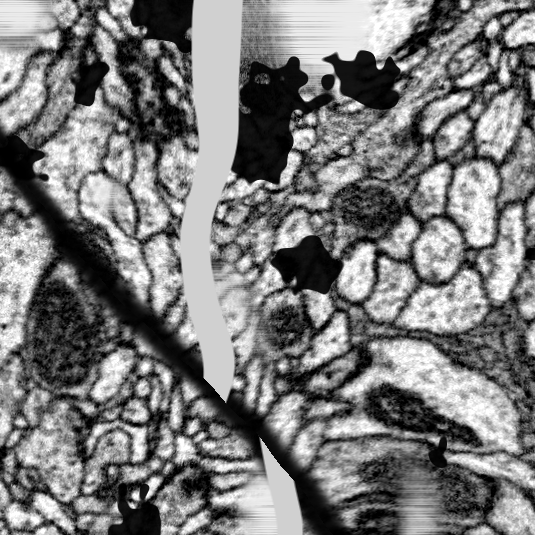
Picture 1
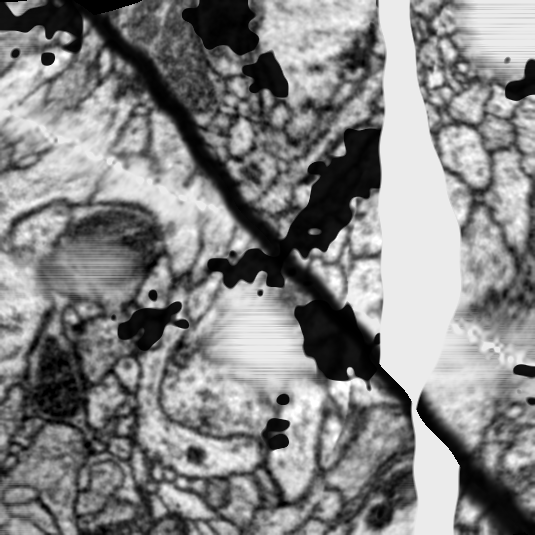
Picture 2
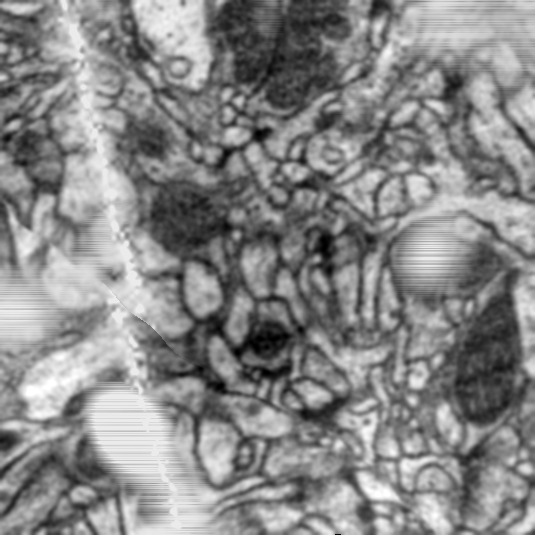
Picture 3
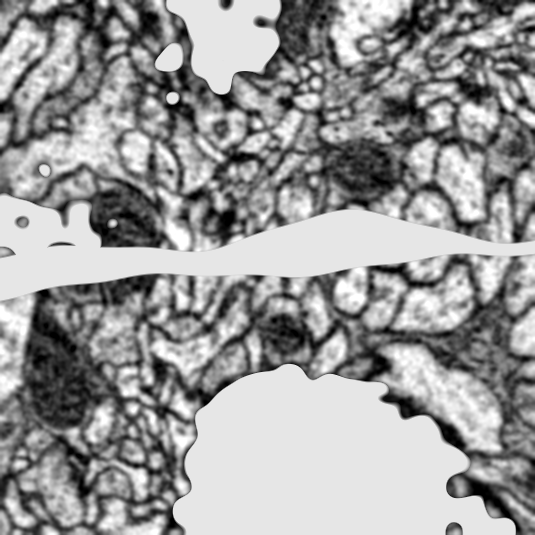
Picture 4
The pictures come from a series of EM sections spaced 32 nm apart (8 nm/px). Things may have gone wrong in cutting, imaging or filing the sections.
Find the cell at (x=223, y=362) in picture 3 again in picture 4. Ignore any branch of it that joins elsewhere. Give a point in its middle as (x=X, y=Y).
(x=333, y=353)

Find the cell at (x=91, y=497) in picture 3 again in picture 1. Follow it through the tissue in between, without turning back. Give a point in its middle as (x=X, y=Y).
(x=484, y=534)

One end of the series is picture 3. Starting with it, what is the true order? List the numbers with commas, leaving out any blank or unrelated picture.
3, 4, 1, 2

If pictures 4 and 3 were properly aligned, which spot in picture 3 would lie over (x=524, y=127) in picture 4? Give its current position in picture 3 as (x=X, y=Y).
(x=23, y=129)

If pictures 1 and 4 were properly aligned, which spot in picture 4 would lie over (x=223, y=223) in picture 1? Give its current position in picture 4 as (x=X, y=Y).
(x=234, y=177)

